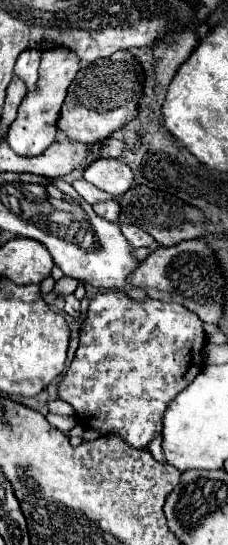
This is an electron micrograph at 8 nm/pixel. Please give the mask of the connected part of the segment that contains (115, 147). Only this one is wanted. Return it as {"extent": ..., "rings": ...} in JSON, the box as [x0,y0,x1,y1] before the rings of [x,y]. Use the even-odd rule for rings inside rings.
{"extent":[100,138,124,158],"rings":[[[106,138],[100,148],[100,158],[118,158],[124,152],[124,144],[118,138]]]}

